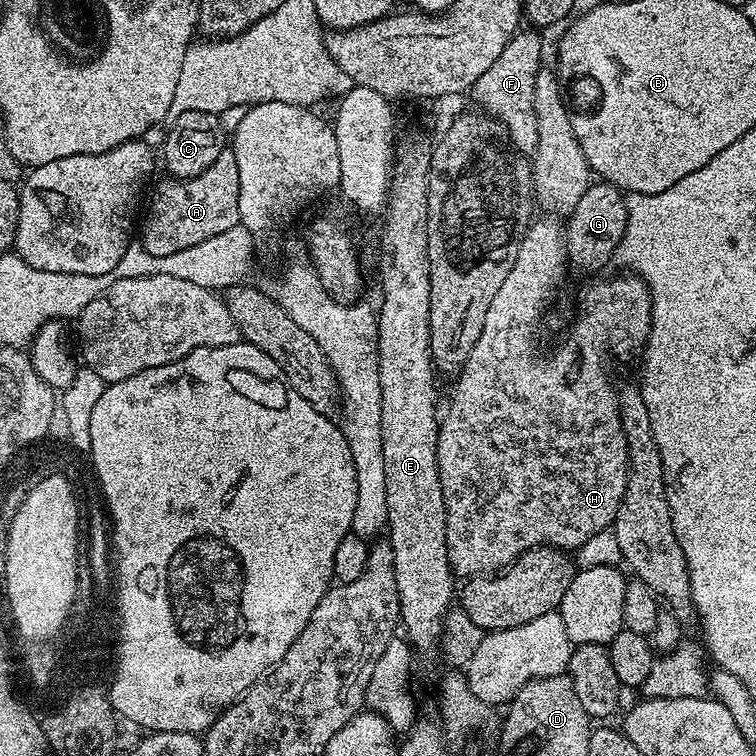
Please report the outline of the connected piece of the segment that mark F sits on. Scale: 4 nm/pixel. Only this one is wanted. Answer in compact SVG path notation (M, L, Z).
M521 30L513 36L506 50L482 78L470 89L470 96L477 100L479 107L490 116L495 116L506 126L512 144L517 152L529 158L538 150L538 114L534 114L534 78L542 66L540 60L540 36L536 30Z

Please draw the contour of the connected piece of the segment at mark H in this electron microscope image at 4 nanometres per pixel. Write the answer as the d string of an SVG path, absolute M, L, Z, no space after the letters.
M544 218L548 220L533 219L529 223L528 231L524 233L522 242L518 246L518 258L514 262L514 266L510 266L510 274L506 274L506 278L502 281L502 286L498 290L498 294L494 294L494 299L490 302L490 310L486 310L486 326L482 326L482 335L478 338L478 342L474 342L474 350L470 350L470 358L466 358L463 368L460 369L455 377L456 389L452 392L452 405L448 408L448 413L443 413L440 421L440 433L438 434L438 478L442 482L442 498L446 502L446 546L448 547L448 557L450 558L450 566L453 573L460 578L471 578L473 576L491 576L495 573L502 572L509 568L512 563L519 558L524 552L529 552L532 548L562 548L565 550L573 550L572 548L580 548L583 544L588 544L595 538L599 532L604 532L613 527L616 523L616 515L618 514L618 506L622 506L622 498L626 494L626 482L628 481L628 451L626 450L626 434L622 434L622 418L620 417L620 402L618 399L618 388L608 377L608 352L613 352L616 356L624 356L627 352L639 353L643 349L647 338L648 331L652 325L652 299L650 298L650 290L646 286L646 282L641 280L635 274L623 274L624 276L612 276L609 280L596 280L593 284L588 284L584 288L584 293L580 296L580 313L576 316L576 321L568 328L568 333L564 336L564 341L547 356L544 352L536 349L536 323L544 316L544 311L548 308L548 303L552 300L552 295L556 292L556 287L564 280L564 268L568 264L568 251L564 248L564 228L561 221L556 218Z

